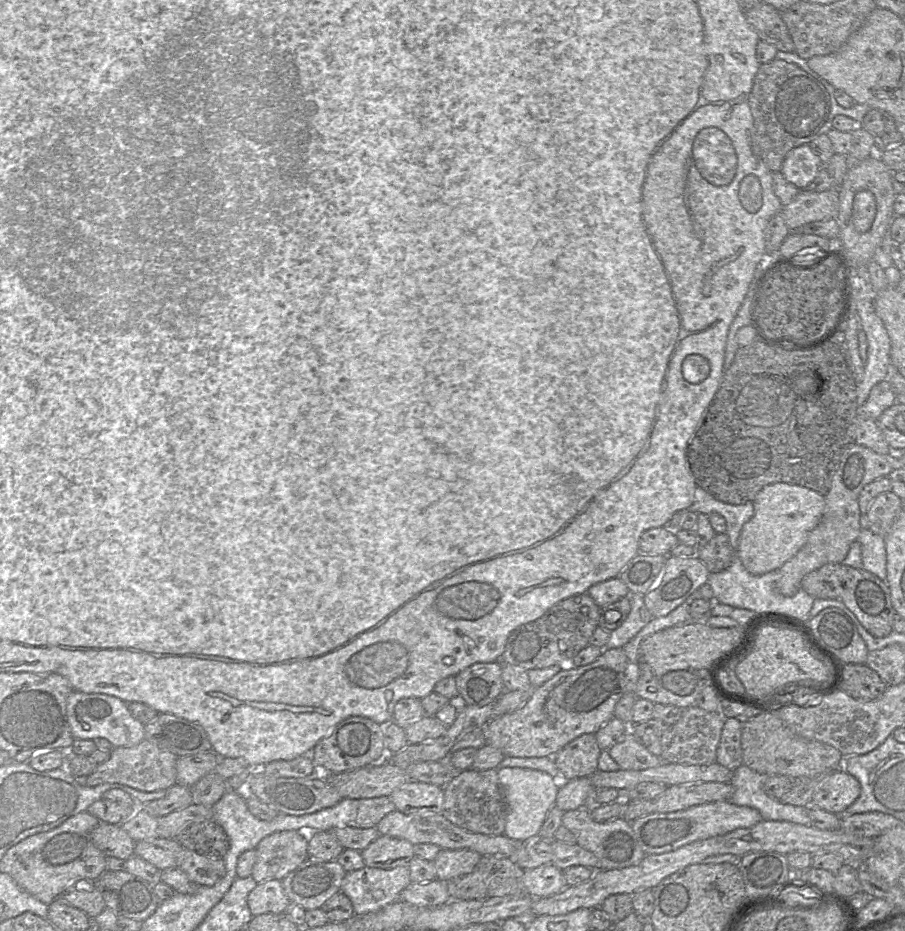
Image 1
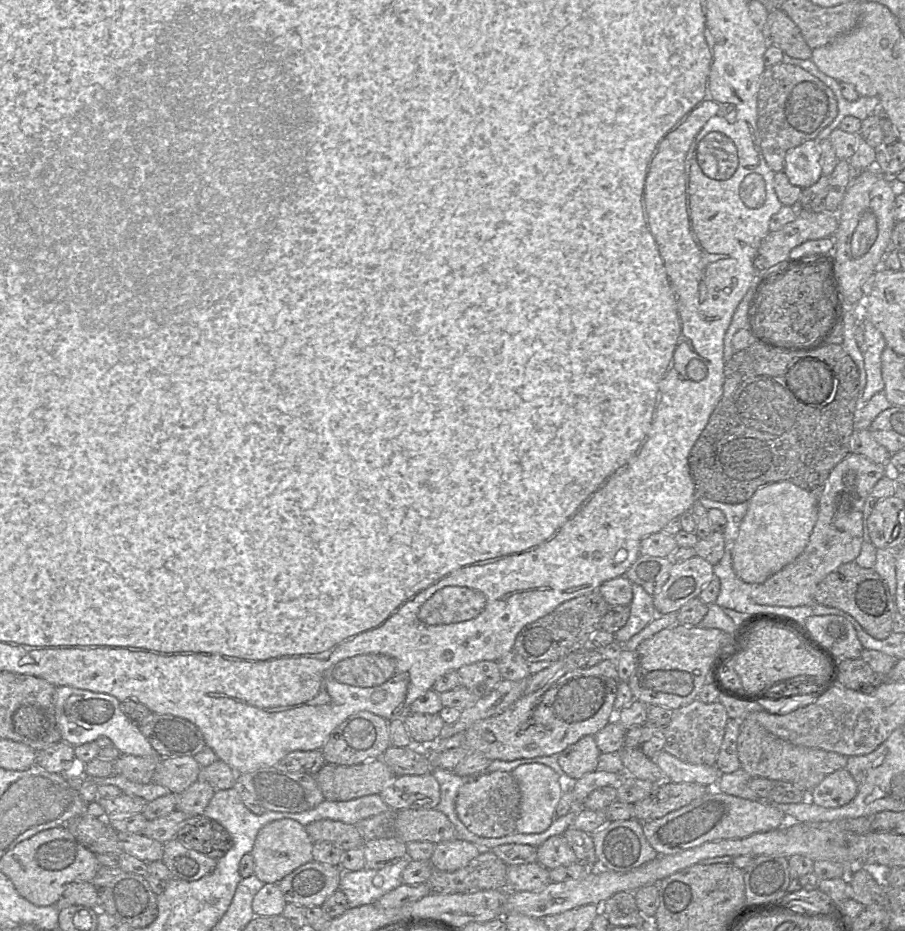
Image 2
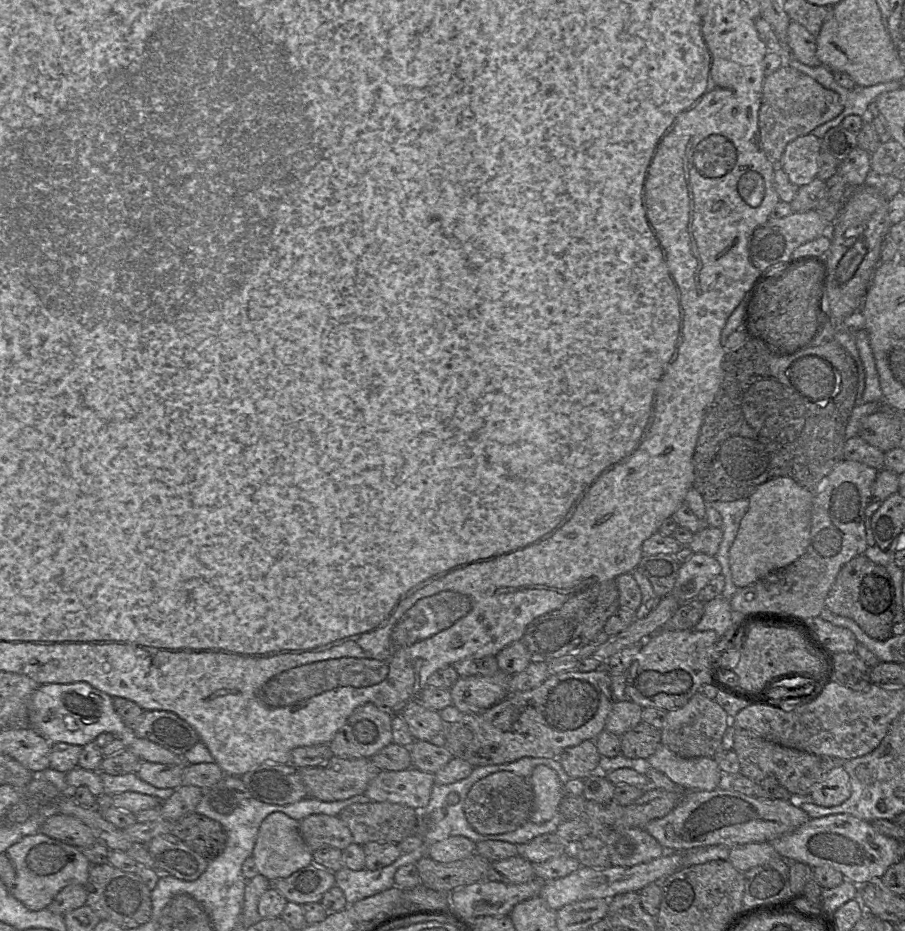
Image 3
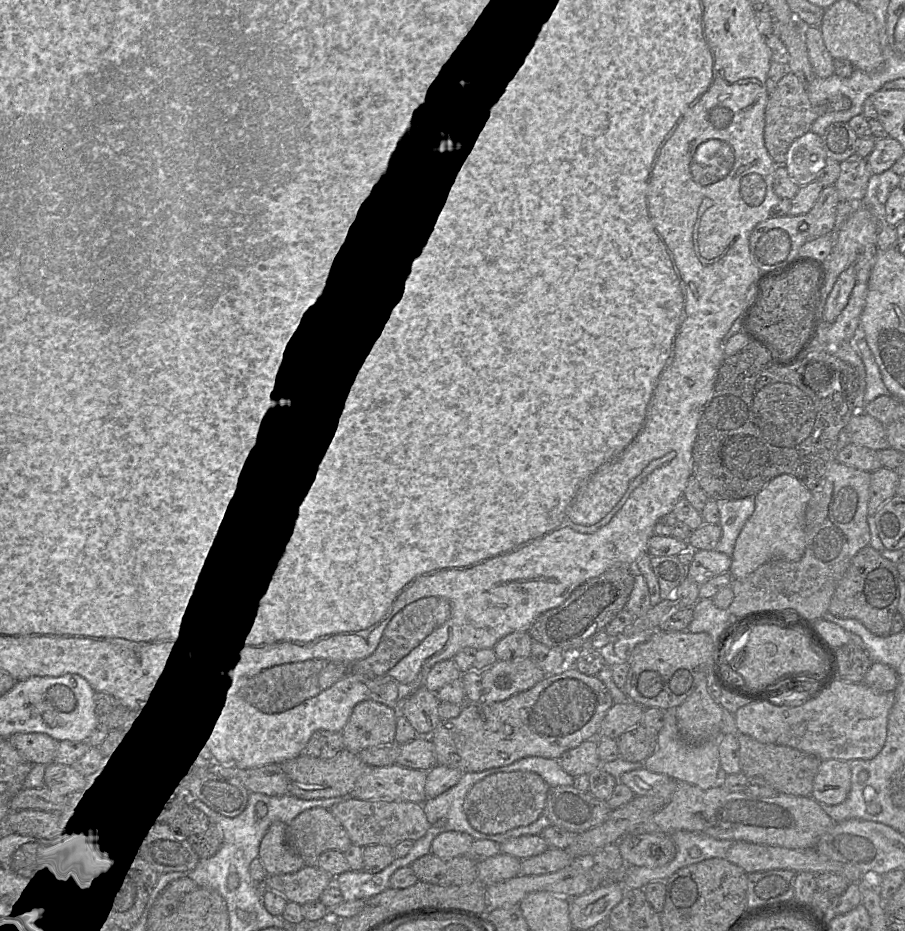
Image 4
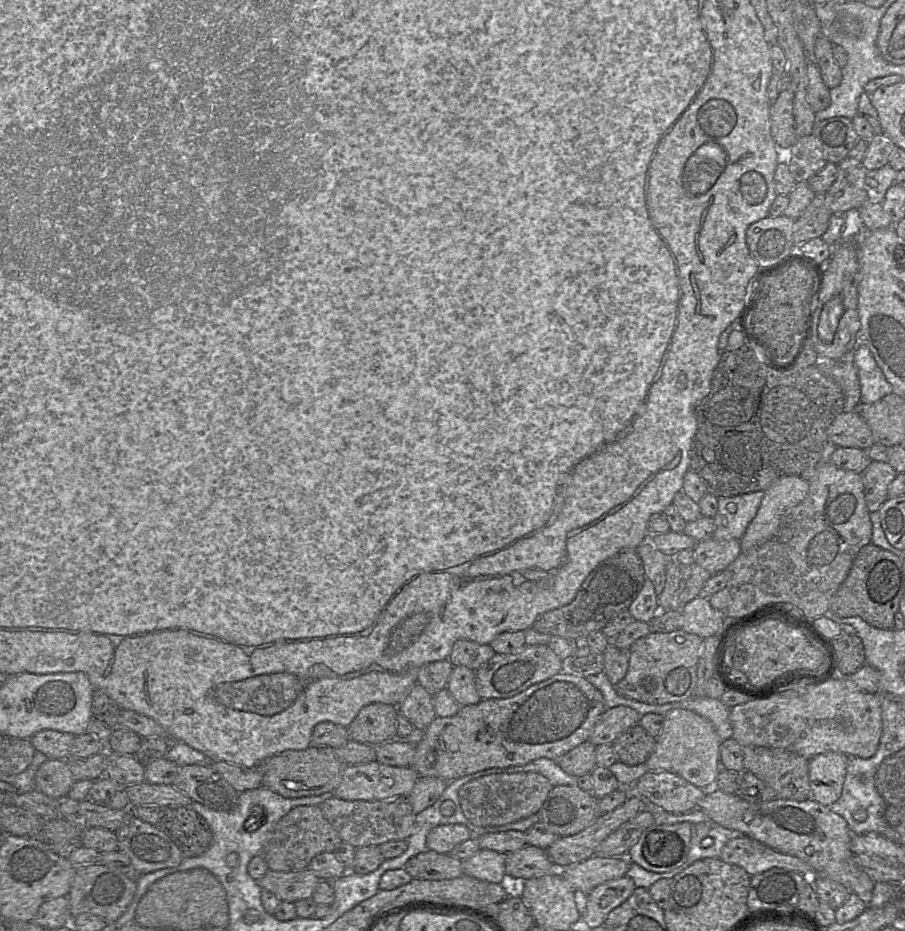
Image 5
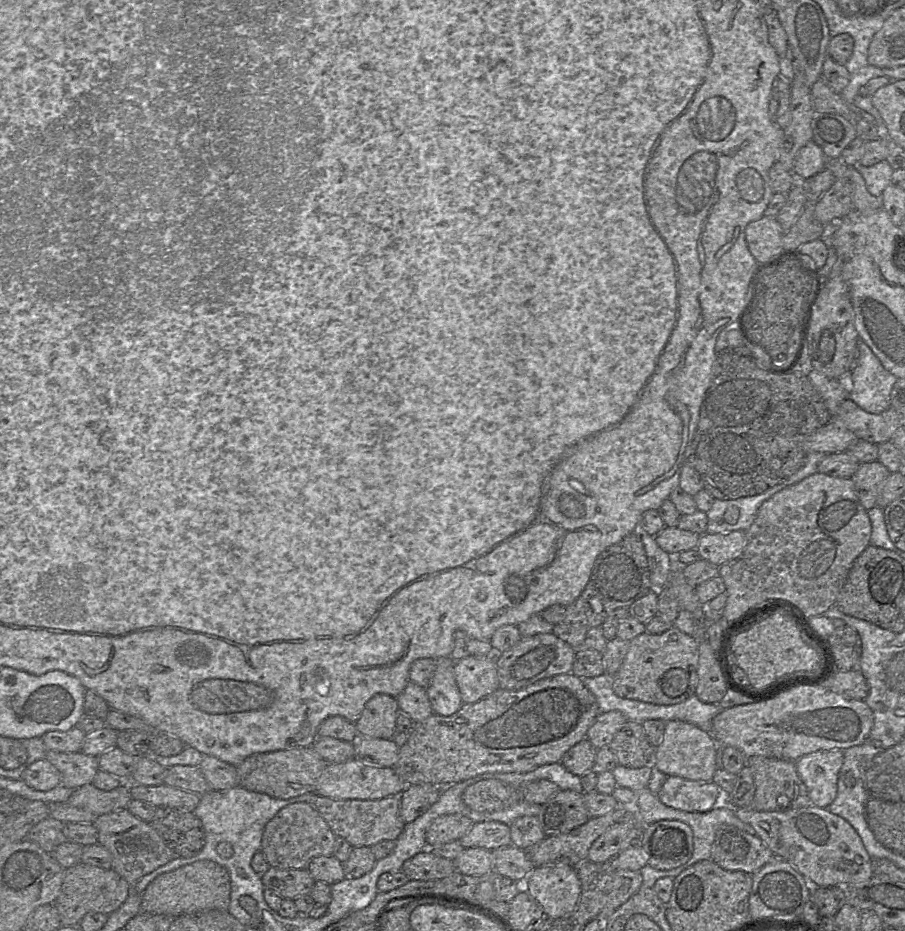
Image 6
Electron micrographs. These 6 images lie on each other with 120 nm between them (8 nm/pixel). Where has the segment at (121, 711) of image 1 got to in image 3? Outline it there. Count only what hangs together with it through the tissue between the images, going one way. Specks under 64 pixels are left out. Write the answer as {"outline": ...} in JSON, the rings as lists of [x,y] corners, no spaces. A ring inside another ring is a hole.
{"outline":[[[86,682],[48,683],[39,685],[29,701],[28,725],[51,743],[68,743],[85,746],[104,732],[112,733],[123,741],[127,750],[142,762],[177,764],[183,762],[178,756],[162,746],[138,737],[116,712],[113,698]]]}

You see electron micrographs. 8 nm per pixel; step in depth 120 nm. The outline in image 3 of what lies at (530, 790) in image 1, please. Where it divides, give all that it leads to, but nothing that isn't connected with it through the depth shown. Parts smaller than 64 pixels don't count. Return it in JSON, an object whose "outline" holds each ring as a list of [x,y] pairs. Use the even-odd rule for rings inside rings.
{"outline":[[[537,765],[530,776],[534,791],[532,812],[529,821],[541,824],[558,813],[563,796],[563,784],[557,773],[546,765]]]}

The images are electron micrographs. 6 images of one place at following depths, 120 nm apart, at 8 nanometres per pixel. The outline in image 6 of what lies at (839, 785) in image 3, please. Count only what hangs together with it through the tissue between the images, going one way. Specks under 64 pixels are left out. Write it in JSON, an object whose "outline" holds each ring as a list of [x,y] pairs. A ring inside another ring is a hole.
{"outline":[[[820,750],[795,761],[797,772],[814,806],[827,808],[835,800],[843,763],[844,750]]]}

